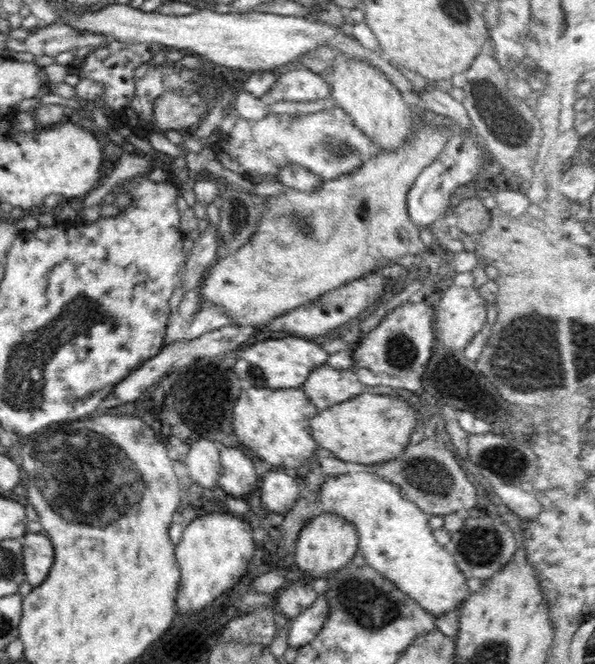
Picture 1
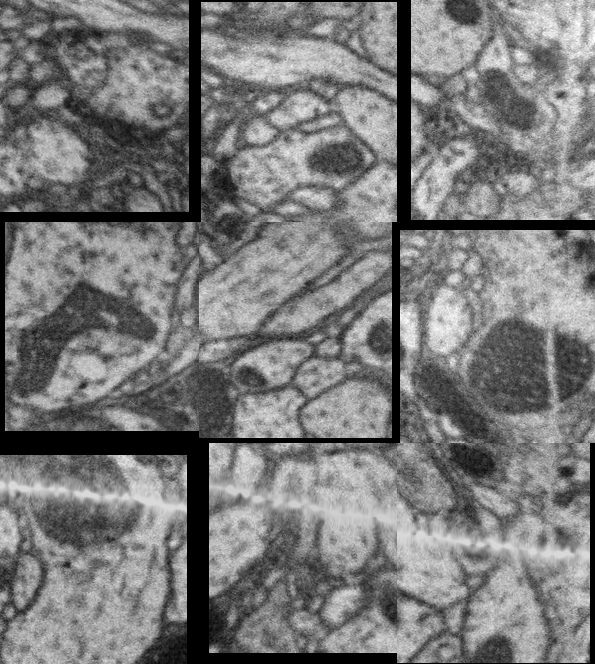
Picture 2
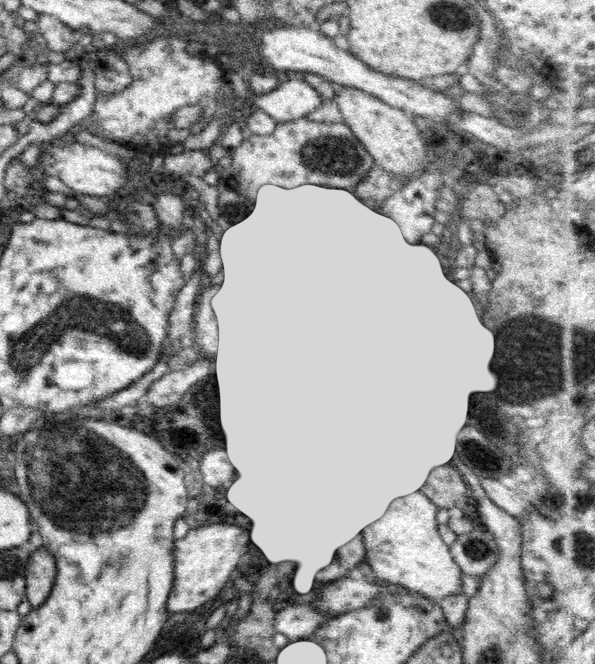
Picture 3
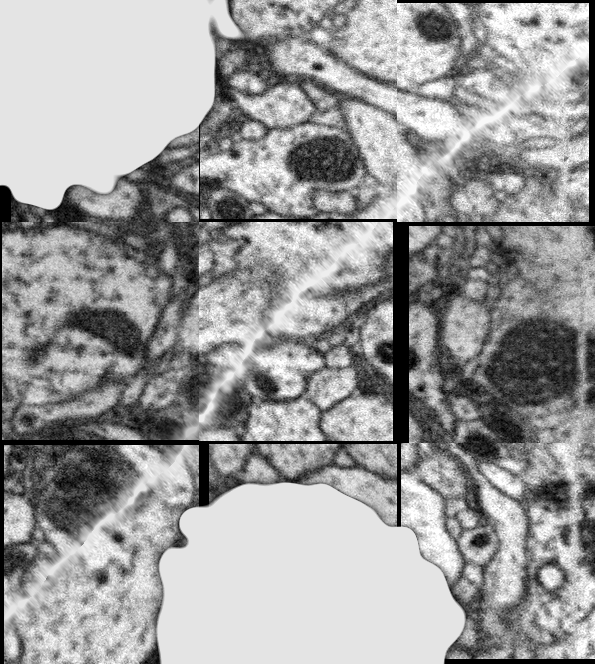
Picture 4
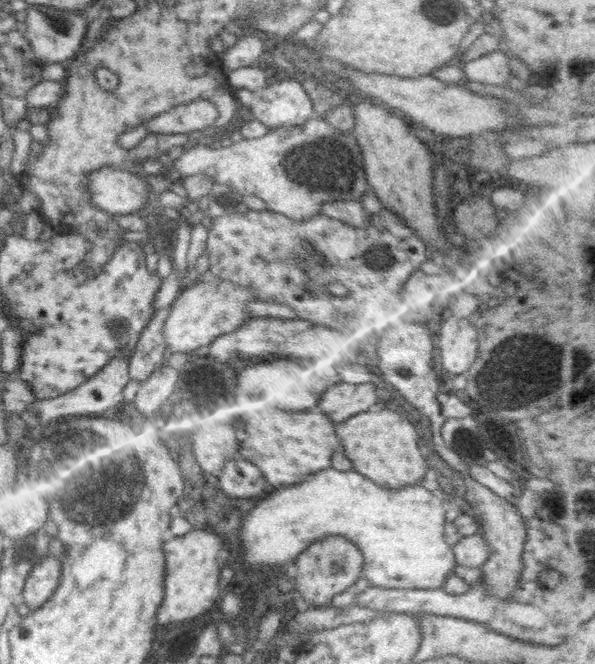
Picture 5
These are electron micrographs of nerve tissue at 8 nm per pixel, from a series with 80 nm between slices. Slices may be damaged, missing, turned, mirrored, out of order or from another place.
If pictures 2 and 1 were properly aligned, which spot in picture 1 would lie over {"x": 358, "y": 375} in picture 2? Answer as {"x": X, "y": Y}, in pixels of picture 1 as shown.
{"x": 376, "y": 396}

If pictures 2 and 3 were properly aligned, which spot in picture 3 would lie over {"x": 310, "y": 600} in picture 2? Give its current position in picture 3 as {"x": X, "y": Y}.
{"x": 292, "y": 599}

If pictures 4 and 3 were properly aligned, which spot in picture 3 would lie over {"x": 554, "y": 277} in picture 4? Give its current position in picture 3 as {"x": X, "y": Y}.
{"x": 538, "y": 277}

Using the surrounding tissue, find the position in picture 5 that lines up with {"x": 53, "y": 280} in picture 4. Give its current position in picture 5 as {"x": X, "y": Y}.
{"x": 62, "y": 285}

